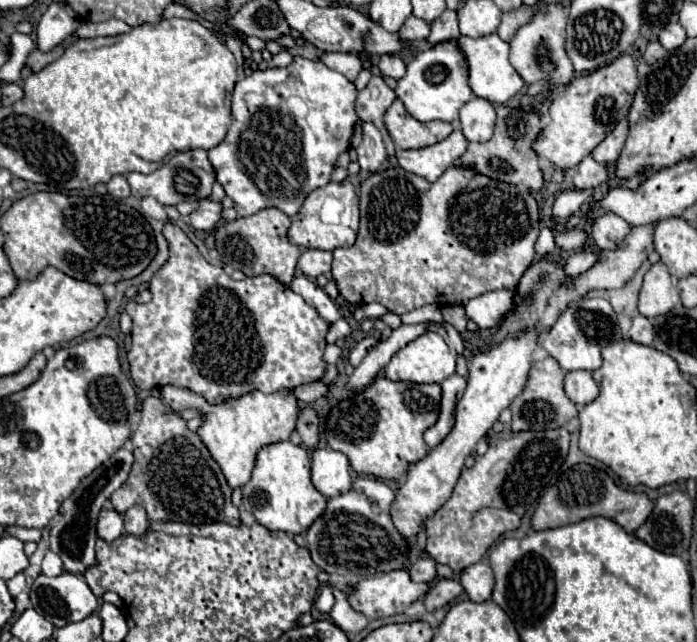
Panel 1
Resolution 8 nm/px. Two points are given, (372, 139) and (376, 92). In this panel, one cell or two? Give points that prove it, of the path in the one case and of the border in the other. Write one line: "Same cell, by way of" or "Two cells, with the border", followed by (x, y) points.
Two cells, with the border (361, 122), (373, 123), (380, 130), (380, 133), (382, 134), (384, 140), (384, 145), (386, 146), (388, 158)

